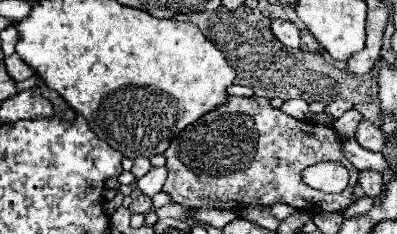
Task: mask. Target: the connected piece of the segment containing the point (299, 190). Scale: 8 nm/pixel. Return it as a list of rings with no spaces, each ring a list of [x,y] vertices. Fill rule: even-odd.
[[[228,96],[224,104],[220,104],[220,106],[214,108],[214,110],[210,110],[208,114],[204,114],[202,118],[198,118],[196,122],[192,122],[188,128],[184,128],[176,138],[172,138],[170,146],[168,146],[166,152],[164,152],[168,178],[166,178],[164,186],[162,186],[162,190],[170,196],[172,202],[182,204],[182,206],[186,206],[186,208],[218,208],[218,210],[220,210],[220,208],[244,208],[244,206],[250,206],[250,204],[274,206],[274,204],[278,204],[278,202],[284,202],[284,204],[288,204],[288,206],[296,208],[296,210],[304,210],[304,212],[310,212],[310,214],[318,214],[318,212],[342,212],[342,210],[346,210],[346,208],[352,204],[352,190],[354,190],[356,180],[358,180],[358,170],[344,158],[340,144],[342,144],[342,140],[340,140],[338,132],[336,132],[332,126],[312,124],[312,122],[300,122],[300,120],[296,120],[296,118],[292,118],[292,116],[286,116],[282,110],[272,108],[270,102],[268,102],[268,98],[256,98],[256,96],[252,96],[252,98],[238,98],[238,96]],[[318,162],[338,162],[338,164],[342,164],[342,166],[348,168],[348,172],[350,172],[350,182],[348,182],[348,186],[346,186],[340,194],[326,194],[326,192],[314,190],[314,188],[310,188],[310,186],[306,186],[306,184],[302,182],[302,178],[300,178],[302,170],[308,168],[308,166],[312,166],[312,164],[318,164]]]

